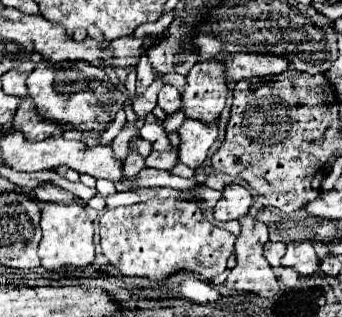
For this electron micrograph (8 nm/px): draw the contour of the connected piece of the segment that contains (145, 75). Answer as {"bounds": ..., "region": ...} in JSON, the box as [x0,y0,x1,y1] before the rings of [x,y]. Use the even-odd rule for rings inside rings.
{"bounds":[137,56,155,96],"region":[[[143,56],[143,60],[137,64],[137,96],[143,96],[147,86],[155,80],[155,72],[149,66],[149,58]]]}

